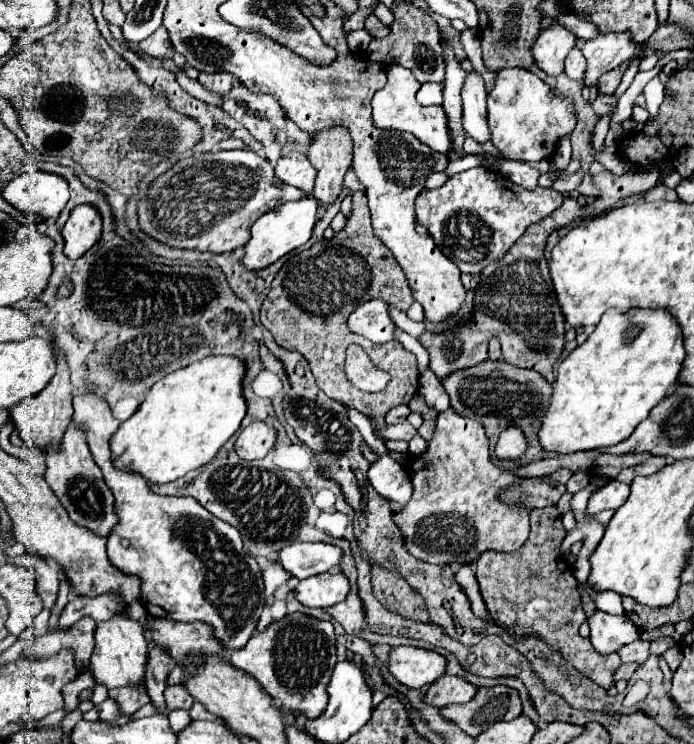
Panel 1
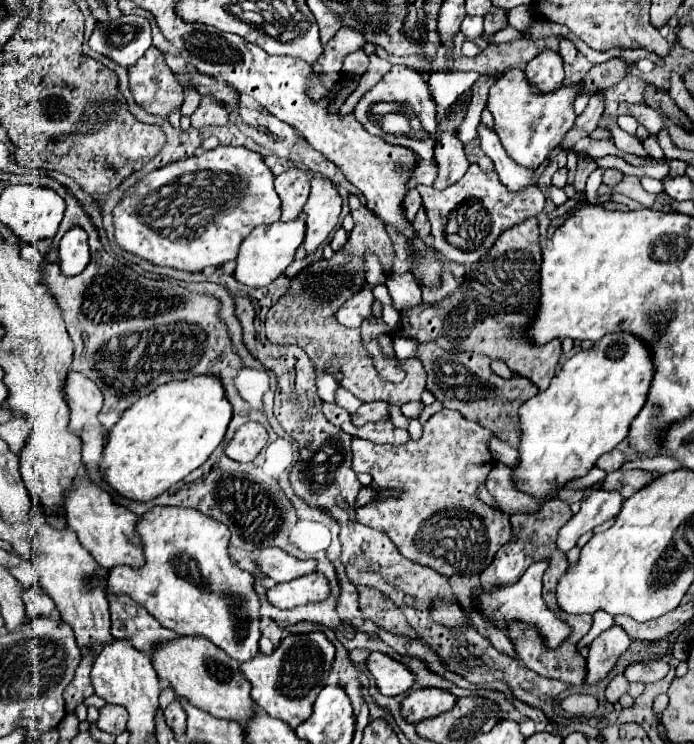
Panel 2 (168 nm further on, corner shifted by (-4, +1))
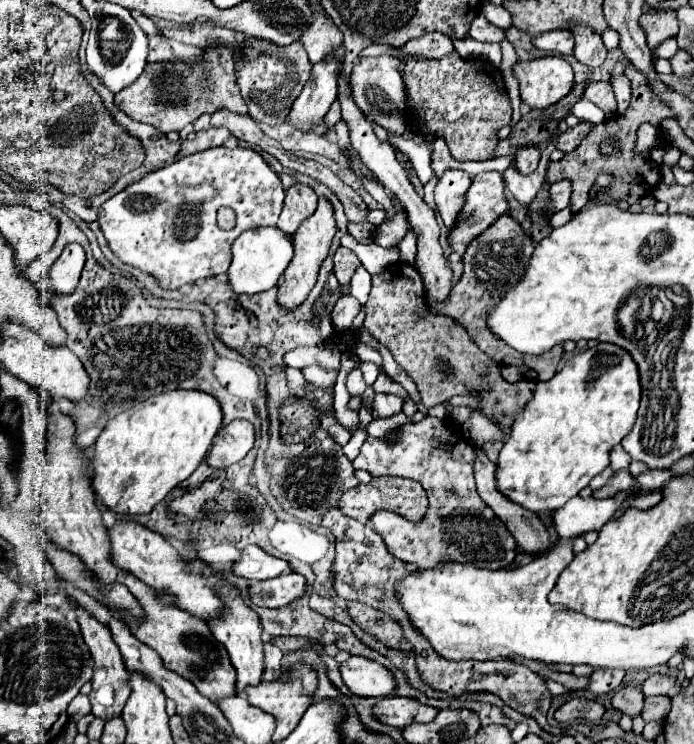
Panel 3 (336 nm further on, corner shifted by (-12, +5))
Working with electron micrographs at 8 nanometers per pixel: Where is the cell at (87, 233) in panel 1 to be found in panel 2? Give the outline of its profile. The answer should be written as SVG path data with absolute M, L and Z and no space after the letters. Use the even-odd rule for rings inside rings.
M74 226L62 236L58 248L58 262L60 272L64 276L76 276L88 266L90 252L88 252L88 236L84 230Z

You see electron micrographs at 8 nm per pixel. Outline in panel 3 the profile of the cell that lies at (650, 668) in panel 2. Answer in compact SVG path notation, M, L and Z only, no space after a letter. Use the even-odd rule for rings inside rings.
M652 674L644 684L644 694L646 696L658 696L658 694L664 694L668 696L674 688L674 678L672 676L666 676L666 674Z

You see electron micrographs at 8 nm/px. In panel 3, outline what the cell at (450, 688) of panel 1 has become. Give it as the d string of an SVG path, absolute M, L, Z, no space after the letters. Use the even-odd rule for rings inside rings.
M388 696L380 700L374 708L374 714L380 722L406 728L412 722L432 722L440 710L428 704L420 704L416 698Z

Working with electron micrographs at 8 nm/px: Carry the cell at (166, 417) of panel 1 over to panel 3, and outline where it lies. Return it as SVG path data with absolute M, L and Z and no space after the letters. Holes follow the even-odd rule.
M168 390L138 402L106 424L92 454L92 488L106 508L120 514L150 512L206 458L222 428L220 402L202 390Z

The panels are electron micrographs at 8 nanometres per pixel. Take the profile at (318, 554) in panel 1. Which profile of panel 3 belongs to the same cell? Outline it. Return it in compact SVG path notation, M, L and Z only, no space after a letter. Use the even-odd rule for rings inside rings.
M246 546L242 550L242 558L234 564L232 570L236 576L242 576L250 582L258 582L258 580L276 578L284 572L290 572L292 568L286 560L268 554L260 546Z

